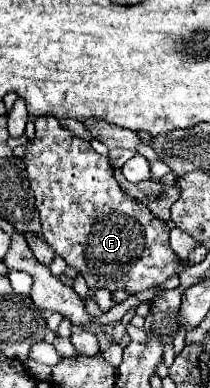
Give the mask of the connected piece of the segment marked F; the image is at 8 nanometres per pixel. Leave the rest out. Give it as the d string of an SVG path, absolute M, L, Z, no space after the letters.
M40 116L34 120L36 136L26 148L26 172L30 186L36 194L36 208L40 212L44 240L54 248L58 256L66 260L68 266L76 268L84 278L88 288L106 288L110 292L124 290L128 294L142 292L146 288L164 284L170 276L180 274L188 264L182 264L168 244L170 228L152 216L146 204L124 194L114 180L114 168L108 156L94 152L90 142L74 136L62 126L58 118Z

